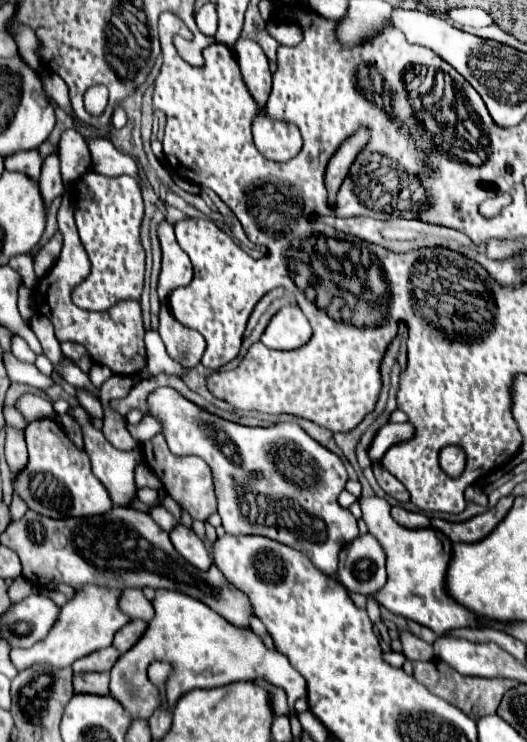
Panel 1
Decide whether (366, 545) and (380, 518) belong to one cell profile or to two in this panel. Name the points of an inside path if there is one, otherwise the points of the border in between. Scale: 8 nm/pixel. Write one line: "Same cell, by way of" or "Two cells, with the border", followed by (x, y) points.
Two cells, with the border (368, 533), (374, 536), (379, 541), (379, 544), (381, 544), (381, 547), (385, 550), (385, 567), (387, 570), (386, 585), (372, 597)

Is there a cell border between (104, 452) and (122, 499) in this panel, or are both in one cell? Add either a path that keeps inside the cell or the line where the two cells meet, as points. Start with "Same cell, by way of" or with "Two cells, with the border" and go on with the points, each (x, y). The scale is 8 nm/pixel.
Same cell, by way of (116, 476)

